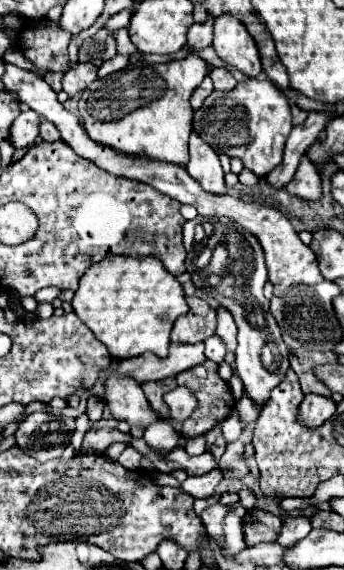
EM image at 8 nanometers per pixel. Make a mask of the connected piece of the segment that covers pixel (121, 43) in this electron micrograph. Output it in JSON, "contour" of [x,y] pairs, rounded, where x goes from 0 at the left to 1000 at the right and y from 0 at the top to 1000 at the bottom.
{"contour":[[[343,51],[343,54],[326,58],[326,65],[337,68],[337,86],[343,86],[349,96],[384,96],[384,93],[395,93],[395,82],[390,82],[390,75],[372,65],[372,51]]]}

